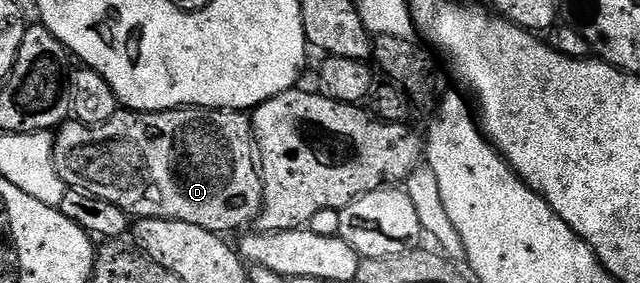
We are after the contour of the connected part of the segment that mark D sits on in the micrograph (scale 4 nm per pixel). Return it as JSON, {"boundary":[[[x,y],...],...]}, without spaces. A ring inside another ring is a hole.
{"boundary":[[[184,109],[182,111],[168,111],[166,113],[136,113],[134,111],[120,111],[113,119],[103,125],[82,125],[80,121],[68,119],[59,126],[54,134],[55,166],[59,168],[61,179],[68,190],[76,193],[87,193],[102,201],[113,203],[125,211],[131,219],[161,219],[162,221],[180,221],[201,227],[210,233],[230,235],[234,229],[247,225],[251,220],[260,216],[263,207],[263,174],[257,160],[257,146],[255,130],[251,127],[251,118],[243,111],[200,111],[198,109]],[[79,156],[83,161],[71,161]]]}

